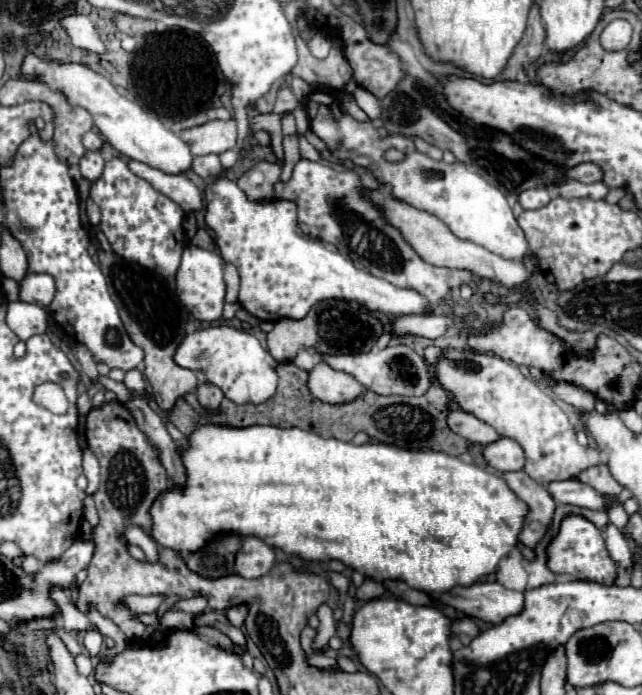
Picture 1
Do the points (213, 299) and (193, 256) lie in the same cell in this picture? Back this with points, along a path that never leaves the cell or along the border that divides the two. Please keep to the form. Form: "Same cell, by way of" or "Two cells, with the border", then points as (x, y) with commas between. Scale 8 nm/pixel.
Same cell, by way of (216, 296)

